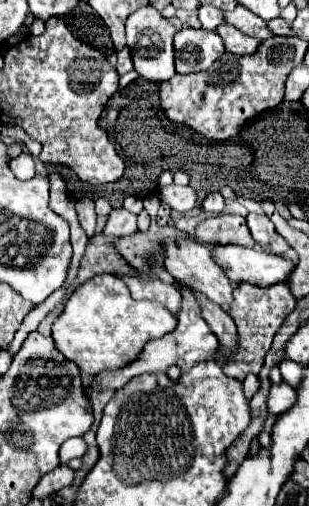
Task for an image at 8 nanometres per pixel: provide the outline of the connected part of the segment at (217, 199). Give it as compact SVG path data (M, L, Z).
M213 191L205 201L203 201L203 209L205 211L211 211L211 213L221 213L223 211L223 205L225 205L225 199L219 191Z

